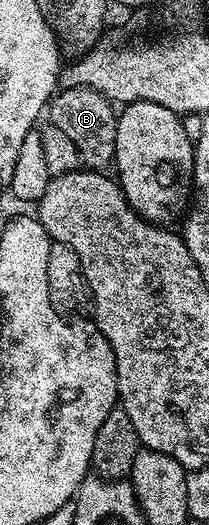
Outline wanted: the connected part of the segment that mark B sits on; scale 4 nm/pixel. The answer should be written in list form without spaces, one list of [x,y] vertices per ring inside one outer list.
[[[67,87],[51,99],[46,110],[47,117],[52,117],[51,125],[74,142],[81,163],[87,169],[107,169],[116,155],[118,114],[104,97],[101,91],[92,87]]]

